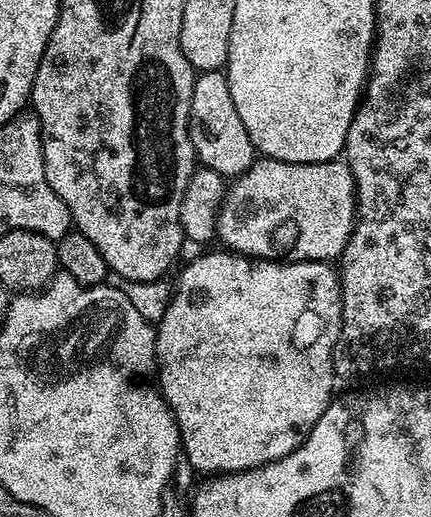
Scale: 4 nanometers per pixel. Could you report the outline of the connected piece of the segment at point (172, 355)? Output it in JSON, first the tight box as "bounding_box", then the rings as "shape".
{"bounding_box":[155,251,343,475],"shape":[[[222,251],[223,253],[204,252],[197,259],[186,262],[182,266],[183,274],[176,280],[173,285],[171,294],[171,302],[165,311],[165,315],[157,322],[157,332],[155,334],[155,355],[157,358],[157,388],[163,395],[163,400],[167,402],[167,406],[171,408],[171,412],[175,414],[175,422],[179,428],[179,439],[181,442],[181,453],[187,461],[199,473],[207,473],[203,475],[226,475],[228,473],[244,473],[246,469],[256,469],[262,465],[268,465],[274,461],[280,461],[285,455],[289,455],[293,451],[297,451],[297,447],[301,447],[301,443],[305,443],[305,439],[313,431],[313,427],[317,423],[317,419],[321,419],[323,412],[327,410],[327,406],[333,400],[335,389],[335,353],[337,357],[337,346],[341,341],[341,330],[343,328],[343,288],[339,286],[339,274],[326,261],[264,261],[254,257],[244,257],[240,254],[230,251]]]}

